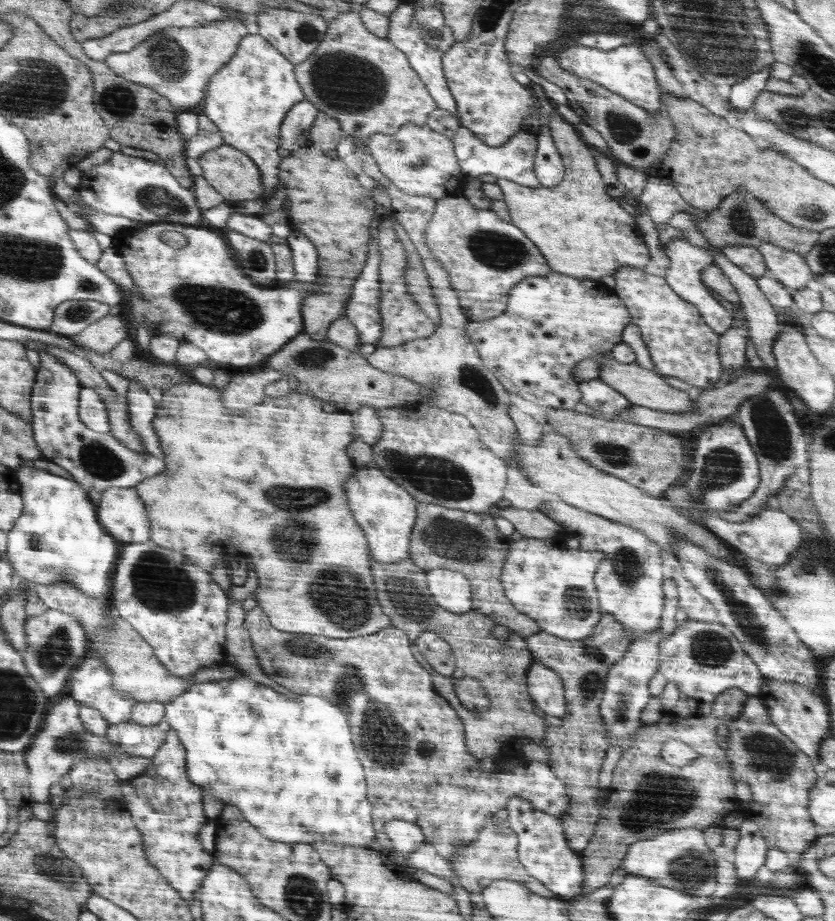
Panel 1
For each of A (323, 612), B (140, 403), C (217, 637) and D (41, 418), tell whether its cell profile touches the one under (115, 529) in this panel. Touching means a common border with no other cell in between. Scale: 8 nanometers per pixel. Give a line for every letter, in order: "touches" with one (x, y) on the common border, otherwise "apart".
A: touches (145, 511)
B: apart
C: touches (137, 542)
D: touches (118, 487)

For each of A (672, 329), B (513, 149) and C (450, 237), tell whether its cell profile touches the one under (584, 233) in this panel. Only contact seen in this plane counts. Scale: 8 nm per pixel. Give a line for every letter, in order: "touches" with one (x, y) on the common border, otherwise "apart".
A: touches (627, 266)
B: touches (518, 183)
C: touches (532, 242)

